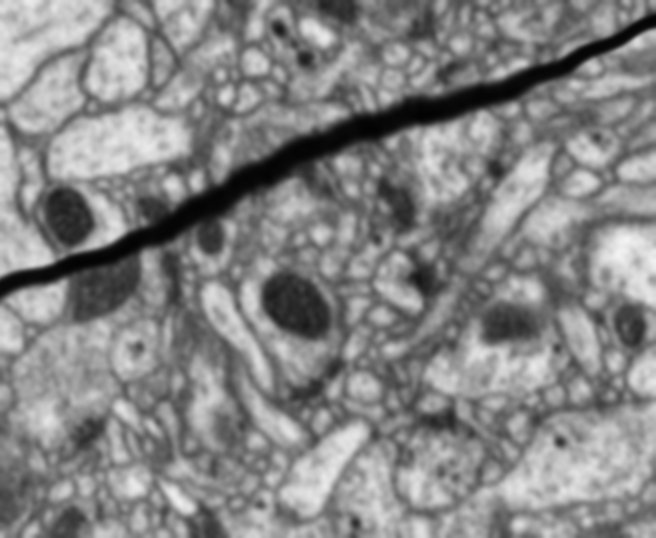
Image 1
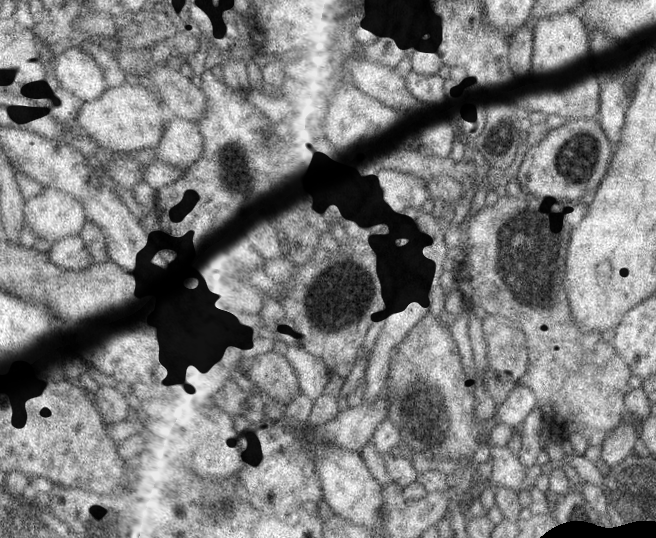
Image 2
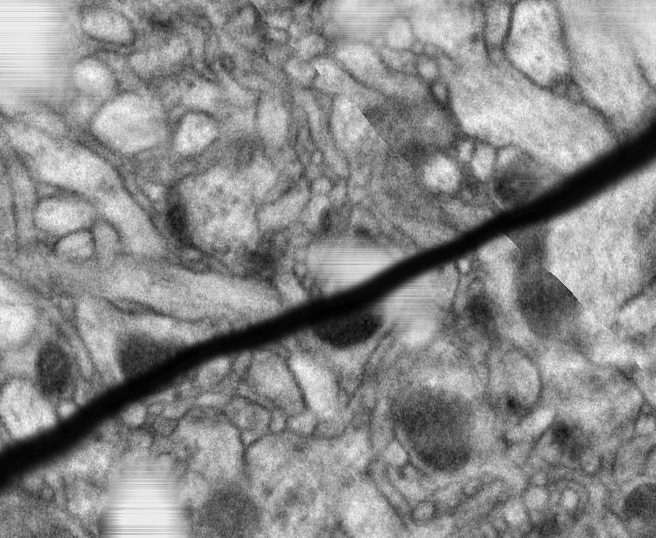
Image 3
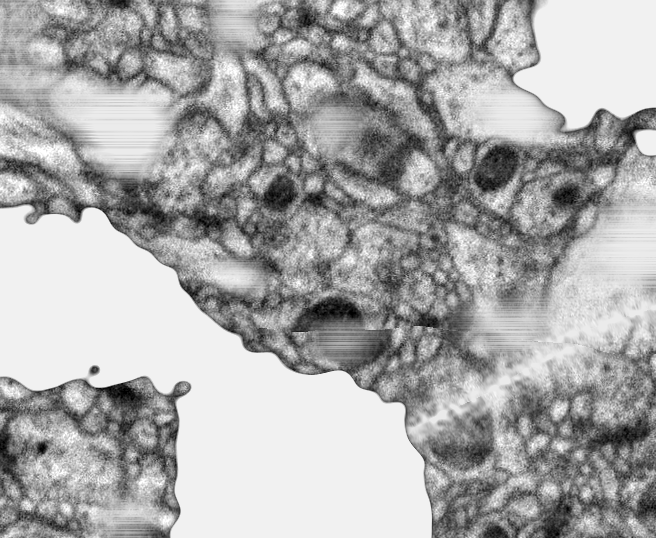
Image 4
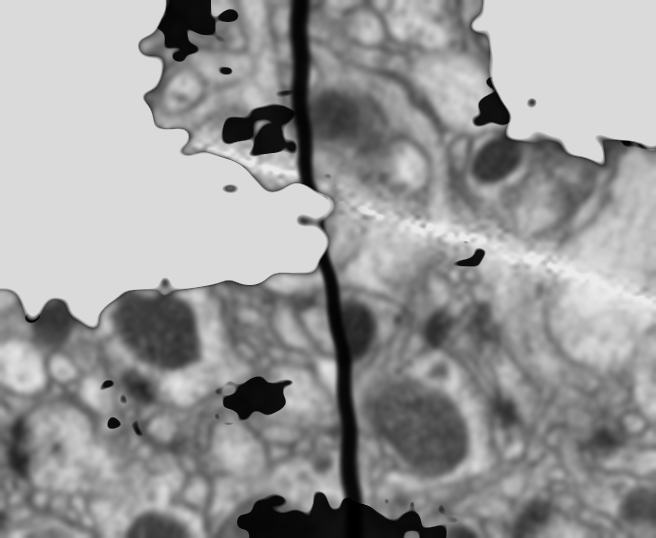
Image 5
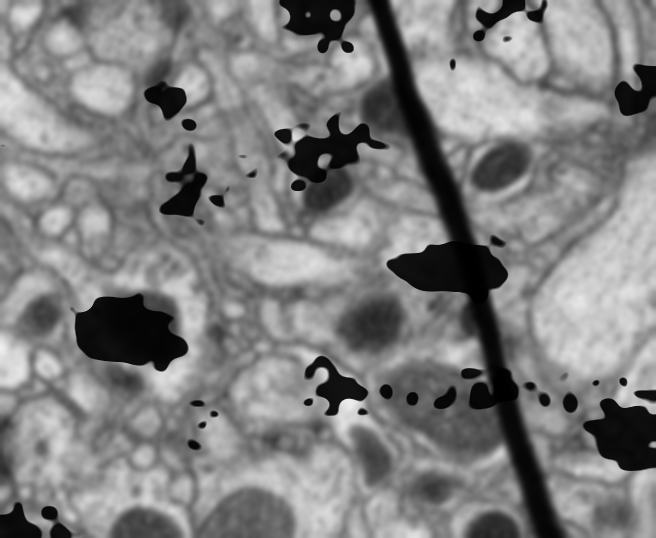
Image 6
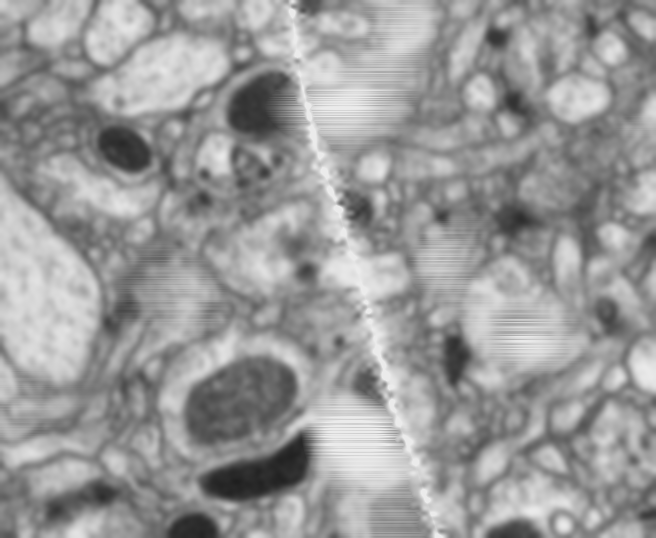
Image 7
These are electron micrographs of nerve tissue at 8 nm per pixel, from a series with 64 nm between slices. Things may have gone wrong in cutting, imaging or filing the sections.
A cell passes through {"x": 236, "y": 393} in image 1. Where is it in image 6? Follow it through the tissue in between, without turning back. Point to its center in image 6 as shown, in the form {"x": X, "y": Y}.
{"x": 270, "y": 527}

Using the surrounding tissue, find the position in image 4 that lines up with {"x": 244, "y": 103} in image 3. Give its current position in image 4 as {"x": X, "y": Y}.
{"x": 197, "y": 72}

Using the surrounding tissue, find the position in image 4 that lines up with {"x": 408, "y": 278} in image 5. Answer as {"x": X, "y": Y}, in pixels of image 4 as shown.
{"x": 393, "y": 278}

